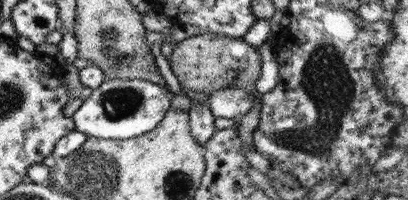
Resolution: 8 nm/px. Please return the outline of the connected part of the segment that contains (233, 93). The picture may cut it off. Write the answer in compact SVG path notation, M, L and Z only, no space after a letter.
M231 87L219 89L208 94L208 107L211 116L214 118L230 118L243 116L253 104L255 104L255 98L258 99L260 107L260 97L259 94L246 93L242 88Z

